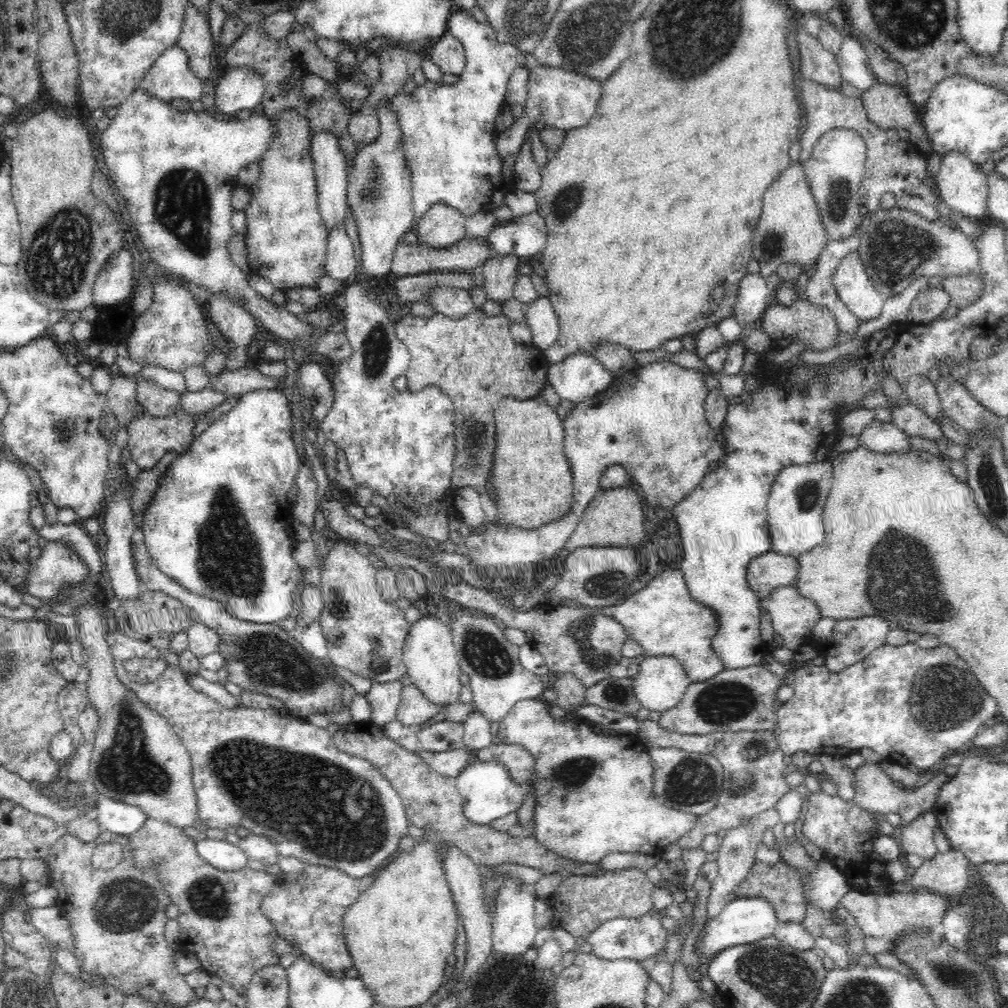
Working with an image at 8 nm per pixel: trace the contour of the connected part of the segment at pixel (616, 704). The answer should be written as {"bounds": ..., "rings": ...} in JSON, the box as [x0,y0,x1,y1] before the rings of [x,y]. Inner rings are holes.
{"bounds":[584,676,643,717],"rings":[[[609,676],[588,687],[584,700],[587,704],[615,710],[626,716],[636,717],[643,708],[634,692],[634,679]]]}

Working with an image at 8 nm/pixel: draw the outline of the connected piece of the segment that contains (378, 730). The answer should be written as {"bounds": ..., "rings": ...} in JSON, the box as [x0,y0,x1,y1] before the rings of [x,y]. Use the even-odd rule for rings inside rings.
{"bounds":[332,722,606,876],"rings":[[[350,722],[340,726],[332,738],[338,750],[344,750],[358,758],[369,760],[380,769],[380,773],[401,796],[410,824],[418,828],[430,828],[436,831],[445,842],[456,844],[462,853],[468,855],[474,865],[484,869],[485,866],[511,863],[538,869],[542,874],[562,873],[572,876],[602,876],[606,874],[599,863],[578,863],[564,859],[554,852],[544,849],[534,838],[520,835],[512,837],[506,832],[498,832],[490,825],[474,825],[464,816],[457,780],[446,777],[432,770],[416,753],[404,749],[394,740],[384,735],[383,727],[372,722],[364,724]]]}

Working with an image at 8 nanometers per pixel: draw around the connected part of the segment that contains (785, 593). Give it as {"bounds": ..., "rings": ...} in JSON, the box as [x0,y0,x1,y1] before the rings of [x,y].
{"bounds":[762,587,821,651],"rings":[[[796,587],[775,588],[762,604],[787,649],[794,651],[808,644],[808,638],[812,640],[812,628],[821,618],[819,608],[813,600],[800,596]]]}

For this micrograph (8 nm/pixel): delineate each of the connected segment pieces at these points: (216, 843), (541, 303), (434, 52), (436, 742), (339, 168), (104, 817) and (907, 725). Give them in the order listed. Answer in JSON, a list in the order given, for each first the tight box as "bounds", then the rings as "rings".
[{"bounds":[196,840,247,871],"rings":[[[226,840],[196,841],[196,851],[200,858],[220,871],[236,871],[247,867],[246,854],[238,845],[228,843]]]},{"bounds":[524,296,557,351],"rings":[[[538,296],[532,304],[524,304],[526,322],[532,331],[531,343],[545,351],[557,340],[557,316],[548,297]]]},{"bounds":[430,33,466,74],"rings":[[[445,33],[433,42],[430,50],[430,60],[438,66],[443,74],[459,74],[466,65],[466,50],[460,40]]]},{"bounds":[417,721,464,752],"rings":[[[442,721],[426,726],[417,732],[424,749],[430,752],[446,752],[447,750],[464,749],[463,724]]]},{"bounds":[311,131,348,230],"rings":[[[321,131],[311,138],[311,157],[315,164],[316,184],[318,186],[319,211],[323,217],[323,223],[327,230],[332,230],[332,226],[343,224],[346,218],[347,208],[347,179],[348,166],[346,156],[340,149],[338,138],[330,131]]]},{"bounds":[94,796,147,837],"rings":[[[104,796],[95,802],[94,811],[102,830],[127,837],[133,835],[147,818],[140,808]]]},{"bounds":[772,643,1000,775],"rings":[[[911,643],[904,644],[904,646],[886,644],[877,647],[866,658],[860,659],[860,662],[853,663],[852,666],[842,667],[840,671],[830,671],[825,664],[815,666],[811,662],[806,662],[804,666],[792,672],[790,676],[786,676],[786,680],[782,681],[784,684],[794,688],[796,694],[794,694],[794,698],[790,702],[786,701],[784,706],[780,706],[778,712],[774,712],[775,725],[772,732],[782,752],[788,755],[796,754],[796,752],[809,752],[815,755],[826,753],[830,756],[841,758],[859,752],[861,748],[870,748],[874,752],[878,752],[884,762],[901,764],[904,767],[910,767],[917,772],[929,775],[933,773],[935,764],[941,763],[949,755],[967,750],[971,740],[983,729],[982,724],[988,718],[999,718],[1000,715],[998,701],[990,696],[989,692],[986,692],[977,676],[971,671],[968,663],[963,658],[960,658],[960,655],[957,655],[956,650],[947,645],[928,650]]]}]

